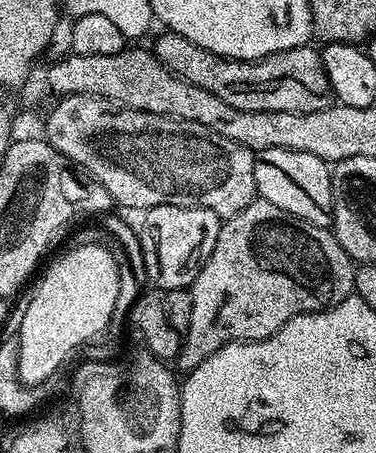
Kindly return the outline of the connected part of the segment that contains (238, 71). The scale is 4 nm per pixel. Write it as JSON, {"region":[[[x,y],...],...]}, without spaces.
{"region":[[[163,30],[152,50],[163,65],[172,74],[187,79],[192,85],[200,85],[200,89],[208,89],[208,93],[220,97],[227,105],[234,106],[235,109],[245,111],[271,111],[272,113],[316,113],[320,109],[331,106],[332,92],[328,73],[322,64],[321,54],[317,50],[313,51],[313,46],[293,47],[280,53],[265,55],[263,59],[225,59],[223,55],[212,53],[208,49],[200,49],[188,37],[180,37],[175,31]]]}

